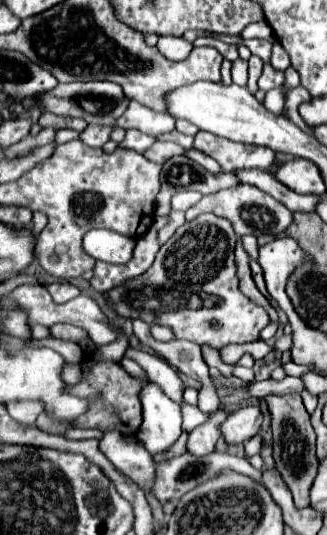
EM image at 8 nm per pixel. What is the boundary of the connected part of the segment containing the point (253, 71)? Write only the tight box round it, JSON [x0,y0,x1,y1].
[247,56,262,93]

